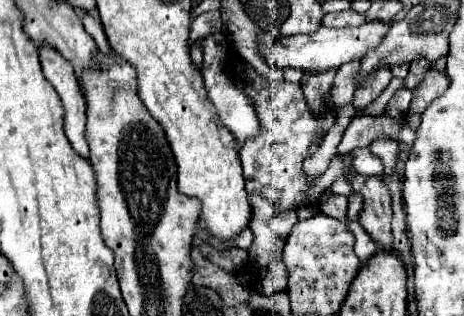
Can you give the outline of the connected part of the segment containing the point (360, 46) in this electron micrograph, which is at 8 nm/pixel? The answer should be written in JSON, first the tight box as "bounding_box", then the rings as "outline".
{"bounding_box":[261,21,389,73],"outline":[[[365,21],[359,27],[345,27],[345,29],[329,29],[329,27],[319,27],[315,33],[307,35],[293,35],[293,37],[281,37],[281,39],[271,39],[269,35],[261,35],[261,53],[267,57],[267,61],[273,67],[285,69],[285,67],[295,67],[305,73],[325,73],[329,69],[337,69],[343,63],[351,59],[361,59],[365,51],[377,47],[381,39],[387,35],[389,23],[381,21]]]}

